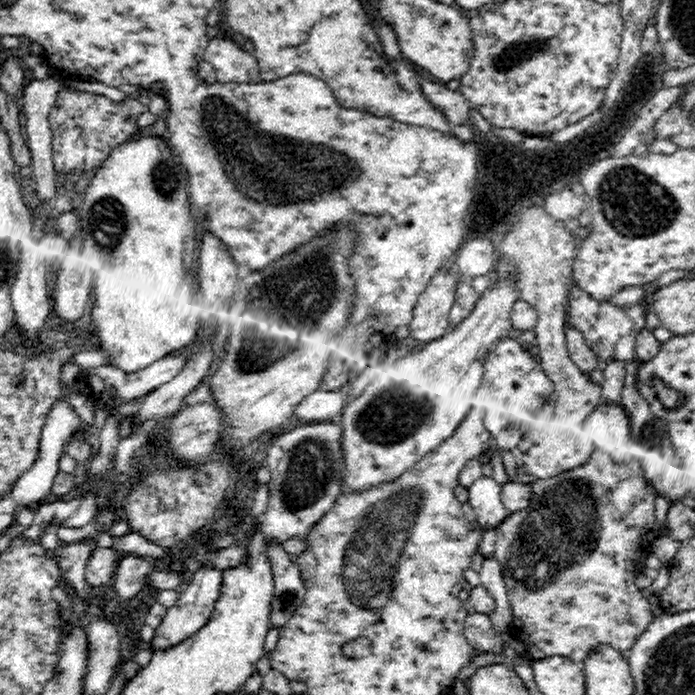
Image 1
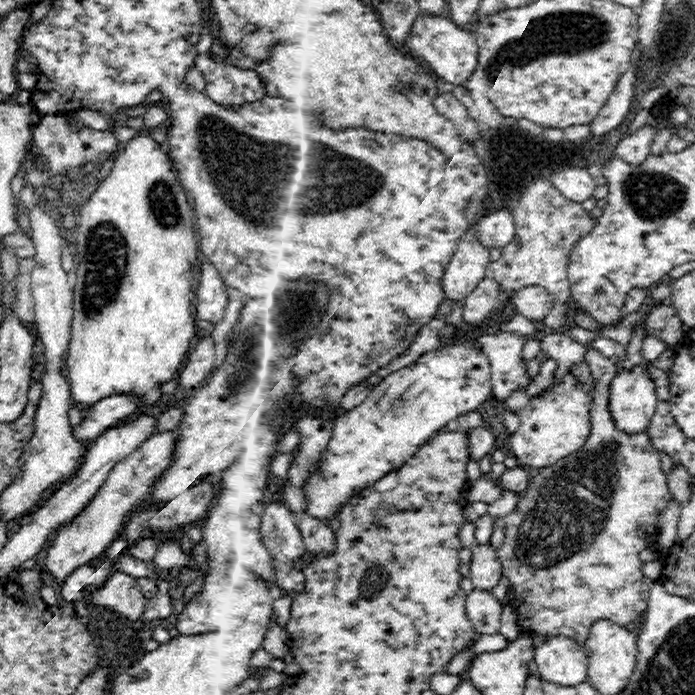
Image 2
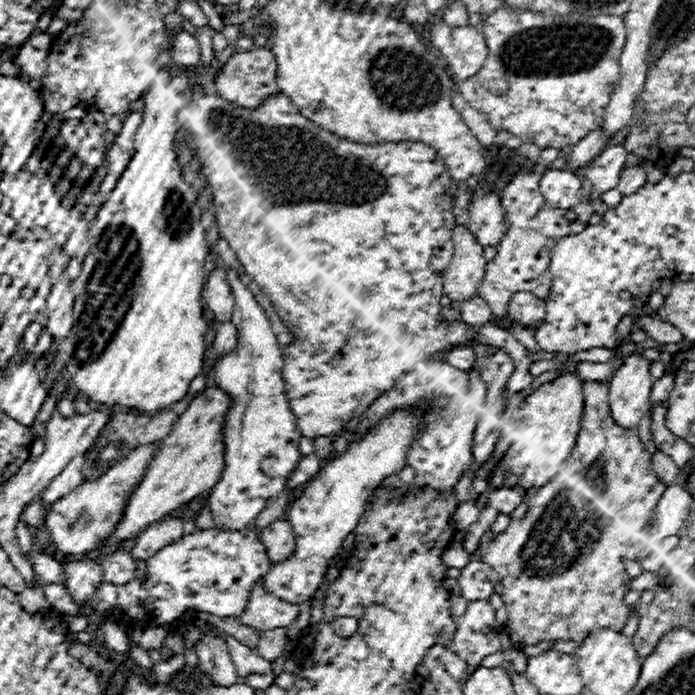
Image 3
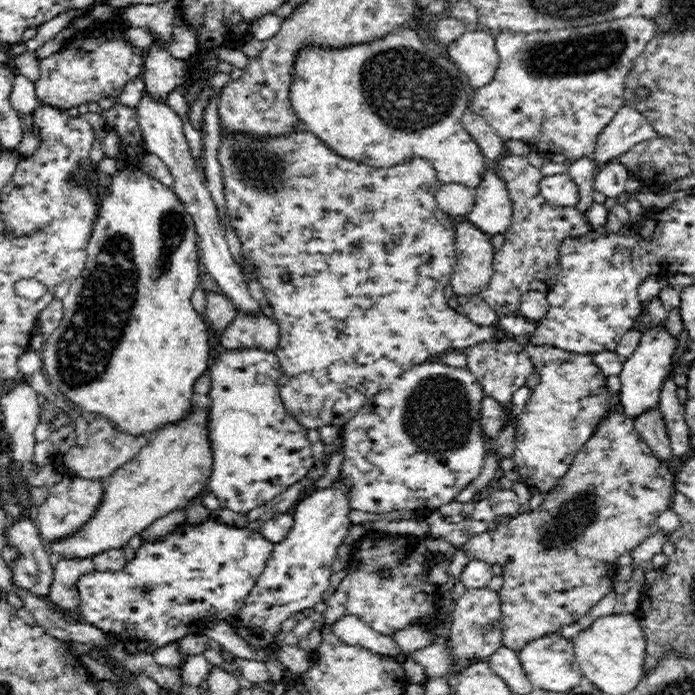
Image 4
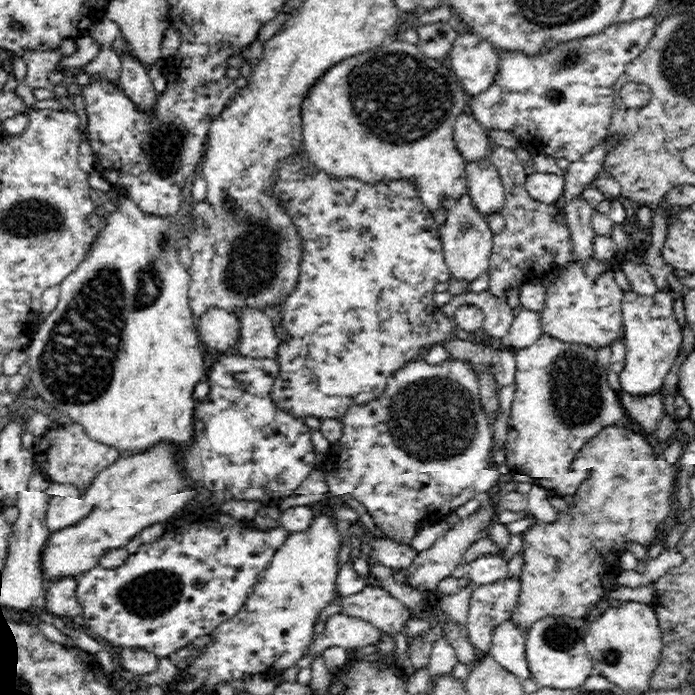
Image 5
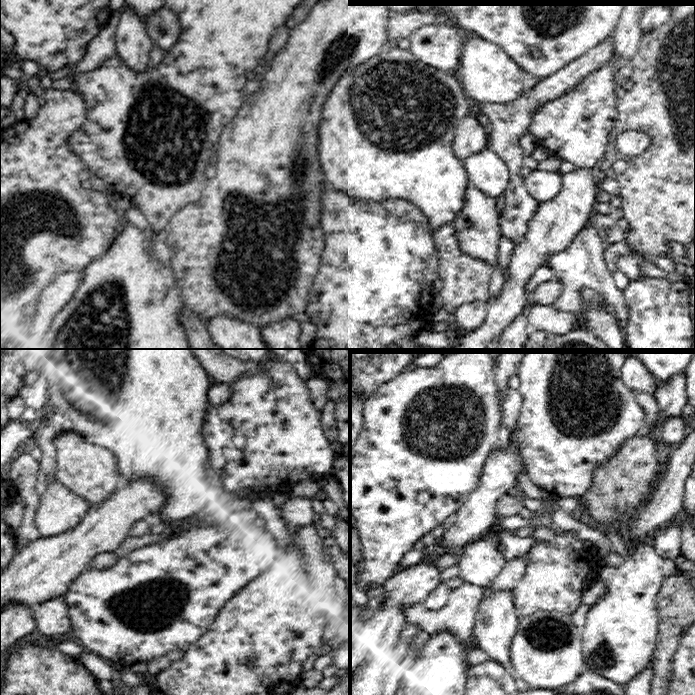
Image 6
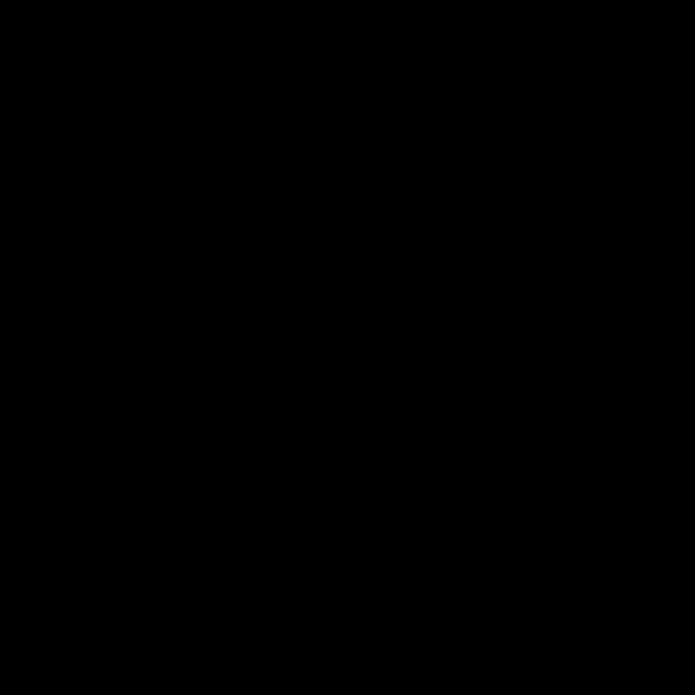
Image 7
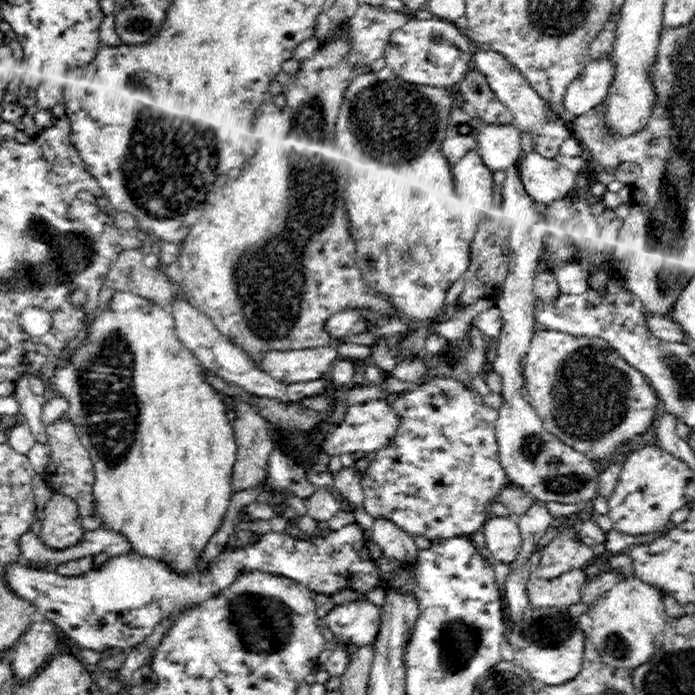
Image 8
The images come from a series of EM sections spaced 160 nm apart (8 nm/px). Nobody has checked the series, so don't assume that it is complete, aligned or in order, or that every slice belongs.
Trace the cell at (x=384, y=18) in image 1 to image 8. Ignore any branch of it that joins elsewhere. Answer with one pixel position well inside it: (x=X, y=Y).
(x=531, y=115)

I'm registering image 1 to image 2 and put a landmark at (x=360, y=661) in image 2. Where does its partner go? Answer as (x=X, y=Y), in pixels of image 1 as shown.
(x=356, y=676)

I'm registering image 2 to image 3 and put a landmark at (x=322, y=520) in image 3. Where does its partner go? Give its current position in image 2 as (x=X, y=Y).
(x=327, y=503)

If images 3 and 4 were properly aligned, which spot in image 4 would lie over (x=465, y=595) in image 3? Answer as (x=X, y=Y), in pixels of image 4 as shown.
(x=462, y=592)

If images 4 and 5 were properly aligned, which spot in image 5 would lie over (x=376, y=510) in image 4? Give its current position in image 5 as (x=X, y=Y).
(x=385, y=510)

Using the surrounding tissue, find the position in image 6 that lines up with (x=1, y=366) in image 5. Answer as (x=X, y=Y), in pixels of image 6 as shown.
(x=16, y=372)

